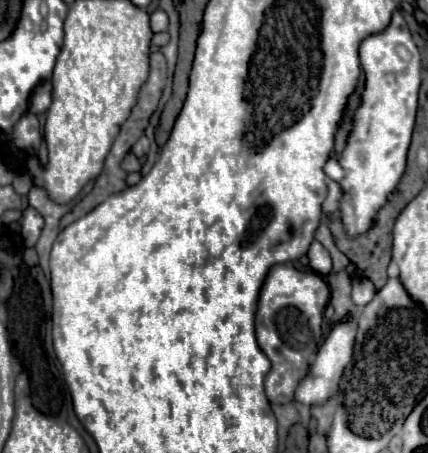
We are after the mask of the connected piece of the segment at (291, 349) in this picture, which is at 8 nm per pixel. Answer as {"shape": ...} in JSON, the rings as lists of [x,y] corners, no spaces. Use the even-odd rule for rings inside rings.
{"shape":[[[288,264],[272,266],[260,290],[256,312],[256,338],[270,358],[272,370],[264,380],[272,404],[290,404],[298,382],[304,378],[308,360],[322,342],[322,314],[330,300],[330,286],[316,272],[300,272]]]}

